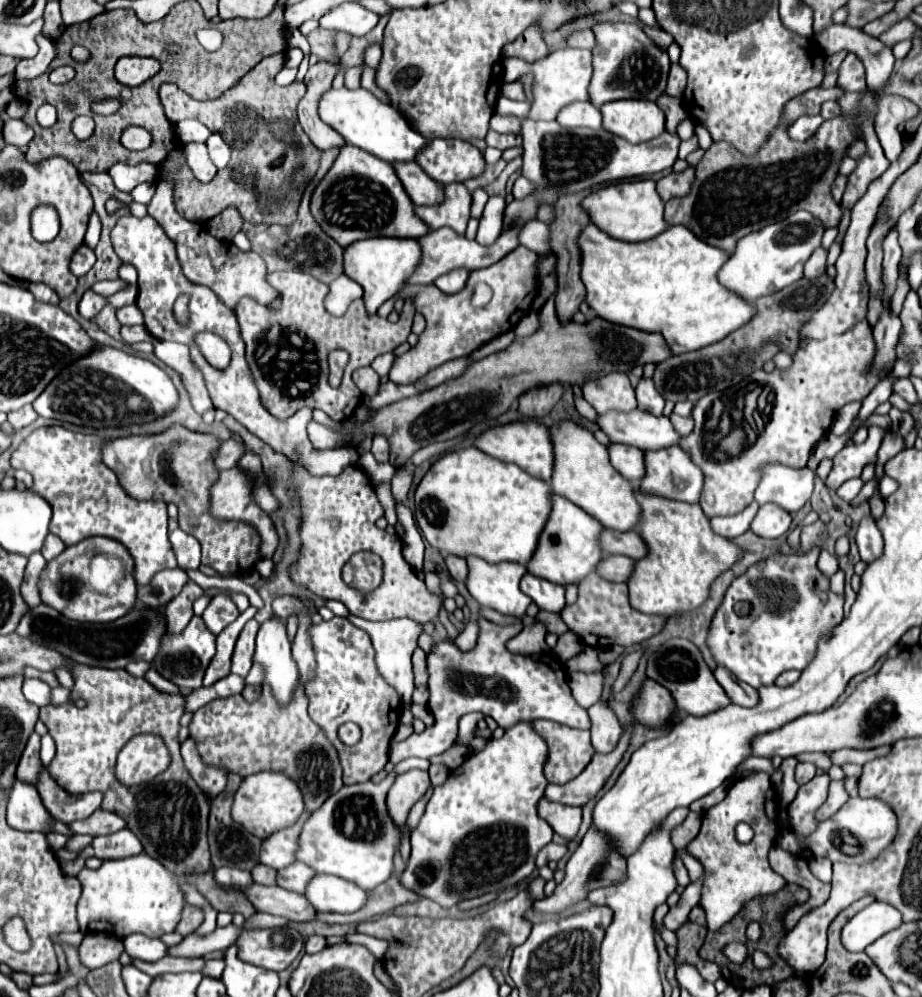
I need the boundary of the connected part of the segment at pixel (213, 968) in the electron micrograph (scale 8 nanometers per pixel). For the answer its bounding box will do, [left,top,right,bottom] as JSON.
[204,959,224,977]

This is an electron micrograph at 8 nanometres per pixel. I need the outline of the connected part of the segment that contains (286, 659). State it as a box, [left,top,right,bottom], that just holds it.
[254,619,298,707]

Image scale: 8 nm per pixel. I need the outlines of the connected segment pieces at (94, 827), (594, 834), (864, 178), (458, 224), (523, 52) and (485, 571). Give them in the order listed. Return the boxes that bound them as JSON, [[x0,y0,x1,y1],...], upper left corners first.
[[68,809,126,837],[534,829,626,913],[841,119,890,209],[416,183,472,233],[502,27,550,61],[466,557,532,617]]

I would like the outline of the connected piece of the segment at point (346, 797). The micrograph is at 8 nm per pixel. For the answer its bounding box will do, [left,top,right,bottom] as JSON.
[296,769,400,891]

